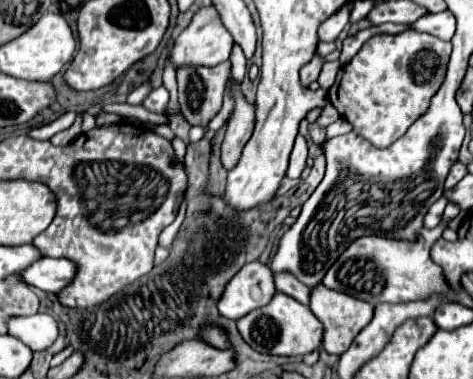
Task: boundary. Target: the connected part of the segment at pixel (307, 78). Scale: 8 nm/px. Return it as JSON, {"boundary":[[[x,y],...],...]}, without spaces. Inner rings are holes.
{"boundary":[[[314,56],[314,58],[312,58],[312,60],[310,60],[302,70],[300,70],[302,84],[304,84],[304,86],[312,84],[312,82],[318,78],[318,74],[320,74],[322,66],[324,66],[324,58],[322,58],[322,56]]]}

